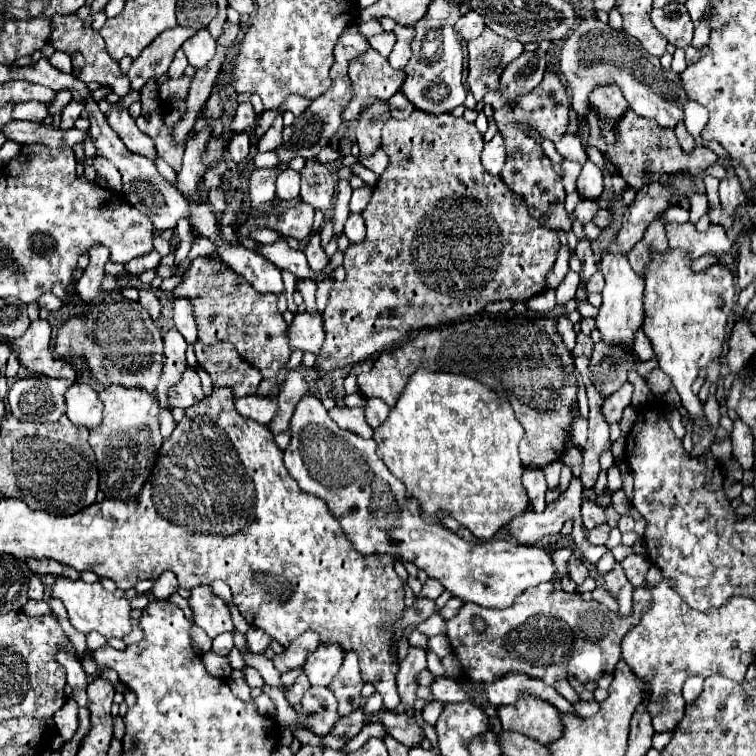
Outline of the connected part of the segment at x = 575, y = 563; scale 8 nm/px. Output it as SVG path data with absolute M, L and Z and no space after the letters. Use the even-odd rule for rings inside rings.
M572 556L568 560L568 576L576 582L576 584L582 584L584 578L588 576L588 568L584 566L584 562L578 558L578 556Z

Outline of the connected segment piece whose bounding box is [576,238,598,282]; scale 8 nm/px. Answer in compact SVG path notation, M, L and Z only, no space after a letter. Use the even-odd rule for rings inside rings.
M580 238L578 240L578 246L576 246L576 256L582 260L582 264L584 264L584 270L582 270L582 280L586 282L590 276L592 276L592 272L596 272L598 270L598 266L596 266L596 258L594 258L594 252L592 252L592 246L590 246L590 240L588 238Z

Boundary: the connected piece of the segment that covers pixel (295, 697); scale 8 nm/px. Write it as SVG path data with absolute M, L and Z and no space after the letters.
M300 674L298 676L298 680L290 686L290 698L288 698L288 702L290 704L298 704L300 700L302 700L302 696L304 696L304 692L310 688L310 684L308 684L308 678L304 676L304 674Z

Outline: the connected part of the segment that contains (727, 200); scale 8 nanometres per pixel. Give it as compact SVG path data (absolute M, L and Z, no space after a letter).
M728 172L728 176L724 180L720 180L720 204L722 204L722 210L726 214L734 214L734 210L742 204L746 204L746 194L740 186L740 180L738 176L734 176L732 172Z

